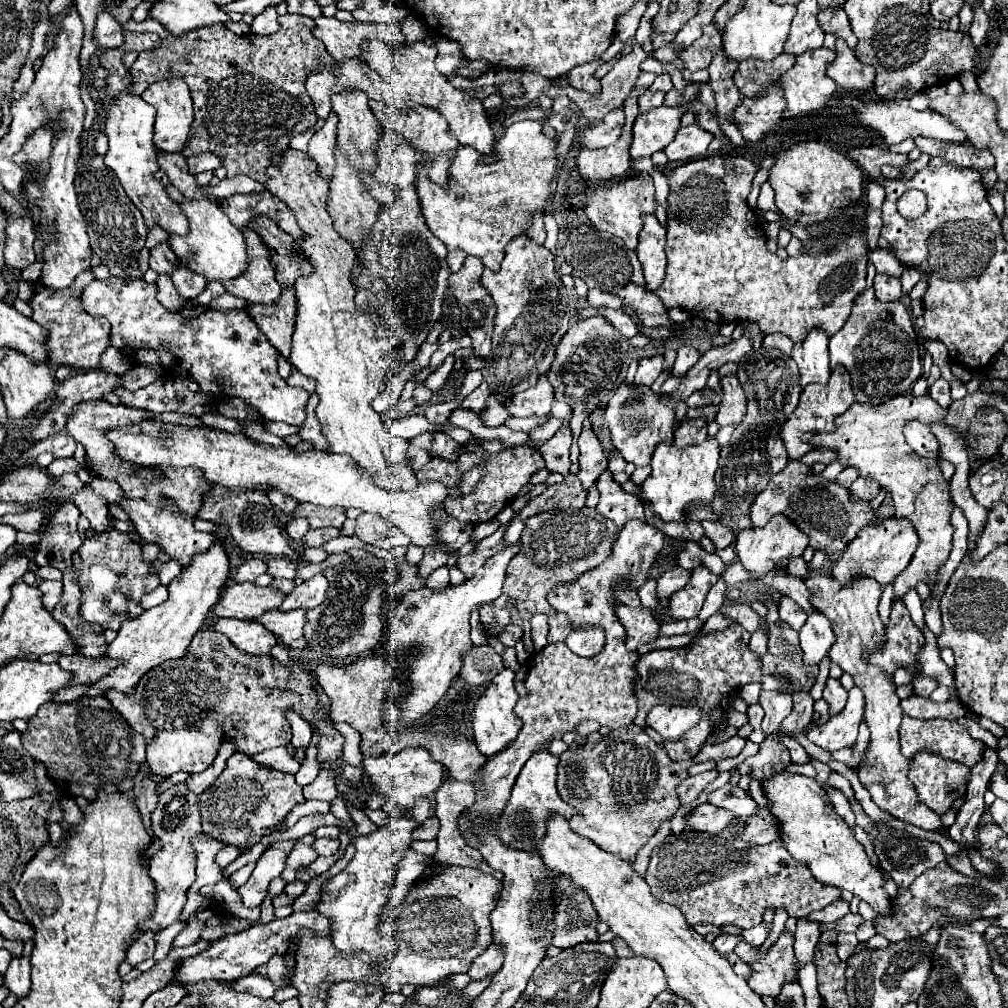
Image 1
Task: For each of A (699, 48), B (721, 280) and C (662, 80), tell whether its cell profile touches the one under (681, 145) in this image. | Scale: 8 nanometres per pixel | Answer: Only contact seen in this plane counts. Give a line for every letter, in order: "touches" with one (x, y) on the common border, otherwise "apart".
A: apart
B: touches (697, 157)
C: apart

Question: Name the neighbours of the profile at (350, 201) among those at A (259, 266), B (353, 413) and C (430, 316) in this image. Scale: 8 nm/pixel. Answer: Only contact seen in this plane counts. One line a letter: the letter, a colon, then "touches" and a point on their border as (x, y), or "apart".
A: apart
B: touches (335, 229)
C: touches (368, 234)

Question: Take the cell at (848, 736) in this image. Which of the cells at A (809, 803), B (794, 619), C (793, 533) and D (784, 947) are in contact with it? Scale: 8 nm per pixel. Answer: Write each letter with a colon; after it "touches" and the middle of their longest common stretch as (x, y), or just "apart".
A: apart
B: apart
C: apart
D: apart

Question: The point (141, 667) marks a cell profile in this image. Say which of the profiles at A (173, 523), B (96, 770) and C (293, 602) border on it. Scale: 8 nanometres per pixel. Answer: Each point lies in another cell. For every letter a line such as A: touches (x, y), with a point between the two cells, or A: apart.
A: touches (200, 553)
B: touches (94, 696)
C: apart

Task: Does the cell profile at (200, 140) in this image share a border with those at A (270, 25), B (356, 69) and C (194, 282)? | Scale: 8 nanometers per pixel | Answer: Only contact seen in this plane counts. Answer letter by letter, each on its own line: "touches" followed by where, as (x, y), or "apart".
A: touches (268, 34)
B: touches (307, 91)
C: apart

